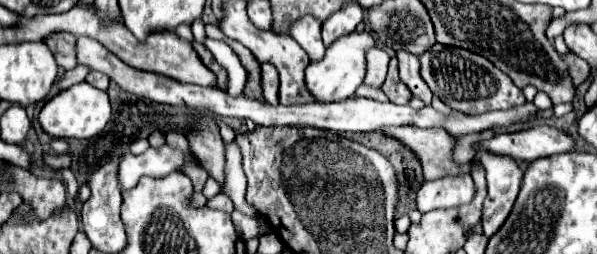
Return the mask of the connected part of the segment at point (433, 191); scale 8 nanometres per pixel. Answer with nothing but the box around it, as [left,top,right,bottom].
[416,174,474,212]

